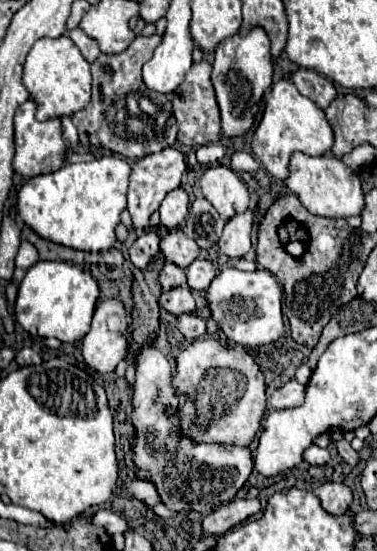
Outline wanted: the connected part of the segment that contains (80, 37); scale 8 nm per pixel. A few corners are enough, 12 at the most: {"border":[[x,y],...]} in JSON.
{"border":[[81,28],[67,34],[93,62],[101,50],[97,40],[89,38]]}

